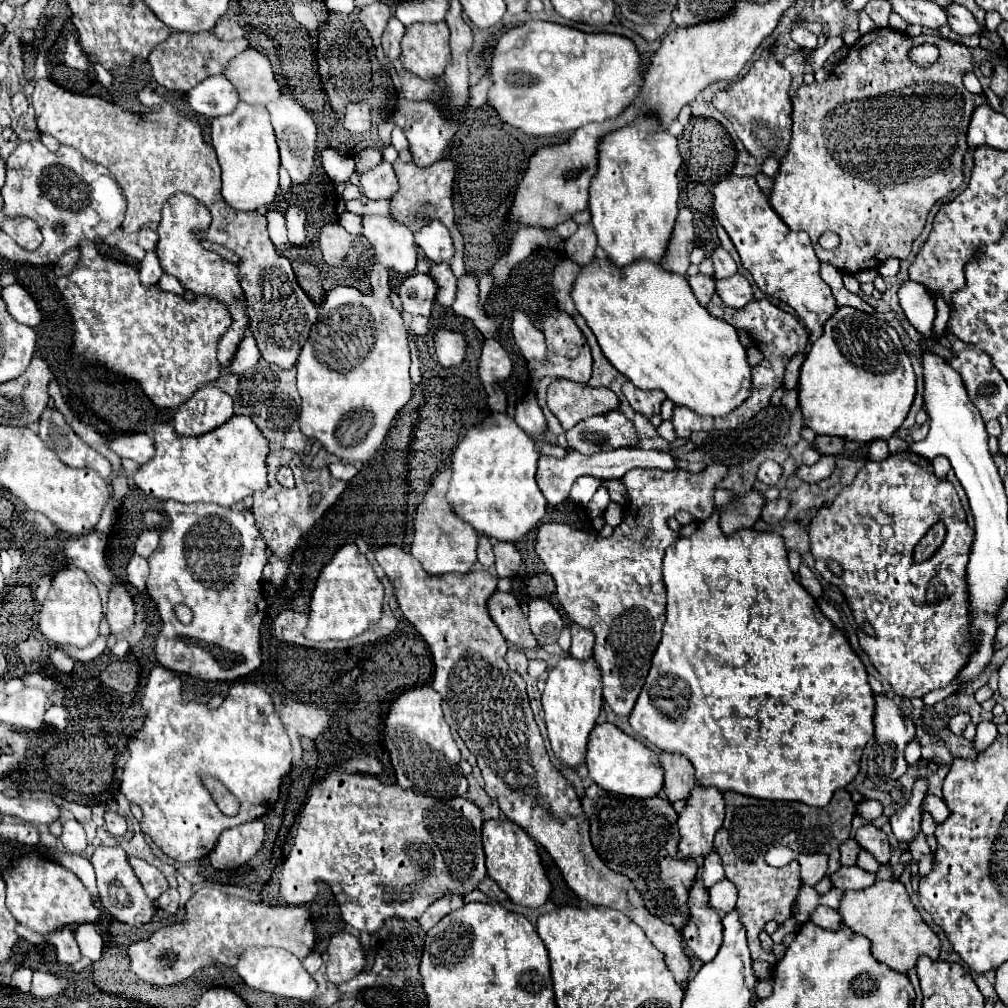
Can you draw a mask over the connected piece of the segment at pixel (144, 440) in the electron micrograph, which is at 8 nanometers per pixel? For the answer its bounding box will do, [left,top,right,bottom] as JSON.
[108,434,154,464]

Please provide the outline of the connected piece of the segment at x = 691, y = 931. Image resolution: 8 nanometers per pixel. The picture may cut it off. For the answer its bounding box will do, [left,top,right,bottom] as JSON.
[682,880,723,962]

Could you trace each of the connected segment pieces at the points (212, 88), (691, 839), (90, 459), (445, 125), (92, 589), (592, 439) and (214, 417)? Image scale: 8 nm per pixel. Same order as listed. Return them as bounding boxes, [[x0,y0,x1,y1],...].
[[188,74,238,118],[678,786,724,856],[40,408,112,472],[392,98,460,166],[38,568,102,648],[566,410,638,456],[174,386,232,436]]

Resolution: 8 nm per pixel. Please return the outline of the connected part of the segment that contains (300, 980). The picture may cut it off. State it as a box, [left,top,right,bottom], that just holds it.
[236,948,316,1000]

